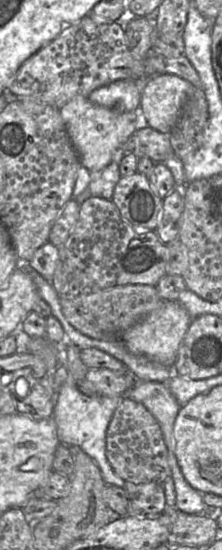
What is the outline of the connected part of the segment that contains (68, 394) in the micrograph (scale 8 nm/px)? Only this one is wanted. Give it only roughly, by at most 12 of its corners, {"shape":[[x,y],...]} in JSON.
{"shape":[[67,341],[67,378],[52,415],[60,443],[77,446],[106,484],[124,488],[106,457],[106,431],[124,396],[87,396],[89,370]]}

